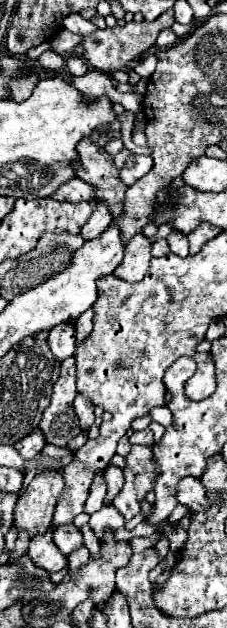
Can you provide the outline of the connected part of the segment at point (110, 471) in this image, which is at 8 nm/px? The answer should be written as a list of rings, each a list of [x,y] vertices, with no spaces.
[[[109,465],[105,469],[105,481],[107,481],[107,497],[105,497],[105,505],[111,505],[113,497],[117,495],[117,491],[121,491],[121,483],[125,483],[125,477],[123,477],[123,471],[115,465]]]

